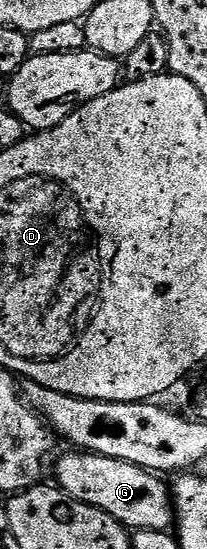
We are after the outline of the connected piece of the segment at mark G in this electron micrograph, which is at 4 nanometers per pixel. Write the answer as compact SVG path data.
M70 451L53 465L54 480L58 488L64 489L73 499L92 505L117 519L128 530L170 530L173 525L173 498L168 482L149 469L133 463L102 457L100 453Z

